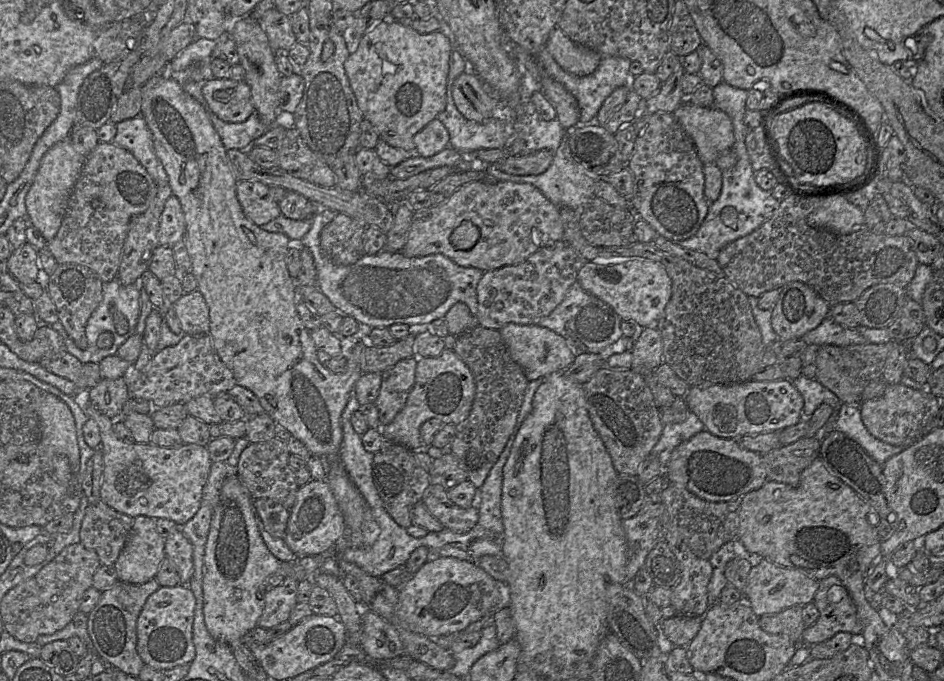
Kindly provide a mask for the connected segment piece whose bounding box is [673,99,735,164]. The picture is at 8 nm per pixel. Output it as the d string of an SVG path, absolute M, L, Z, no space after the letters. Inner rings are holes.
M684 99L673 115L692 139L703 164L715 163L720 155L733 147L733 124L725 112Z

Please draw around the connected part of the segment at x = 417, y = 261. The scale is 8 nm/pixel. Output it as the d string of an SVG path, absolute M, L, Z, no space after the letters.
M319 209L311 217L309 231L299 242L294 243L299 243L300 248L305 247L311 252L317 273L317 287L341 314L349 315L371 328L388 328L403 323L413 329L420 329L420 326L444 318L450 308L459 302L466 304L476 316L477 285L485 272L474 267L459 266L443 254L407 257L402 251L384 249L374 255L364 254L352 265L333 264L321 250L320 233L336 214L330 209Z

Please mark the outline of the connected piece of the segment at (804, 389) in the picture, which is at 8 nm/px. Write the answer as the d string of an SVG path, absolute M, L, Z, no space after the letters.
M800 375L792 380L792 384L800 392L804 400L800 421L808 421L814 411L823 403L830 405L835 414L838 413L843 404L833 392L815 378L810 379Z

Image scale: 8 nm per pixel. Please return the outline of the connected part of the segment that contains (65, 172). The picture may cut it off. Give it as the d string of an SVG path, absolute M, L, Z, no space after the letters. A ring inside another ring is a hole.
M65 139L53 145L41 159L33 184L26 195L25 203L29 225L36 227L47 242L56 236L61 226L69 196L86 157L76 152L71 141Z

